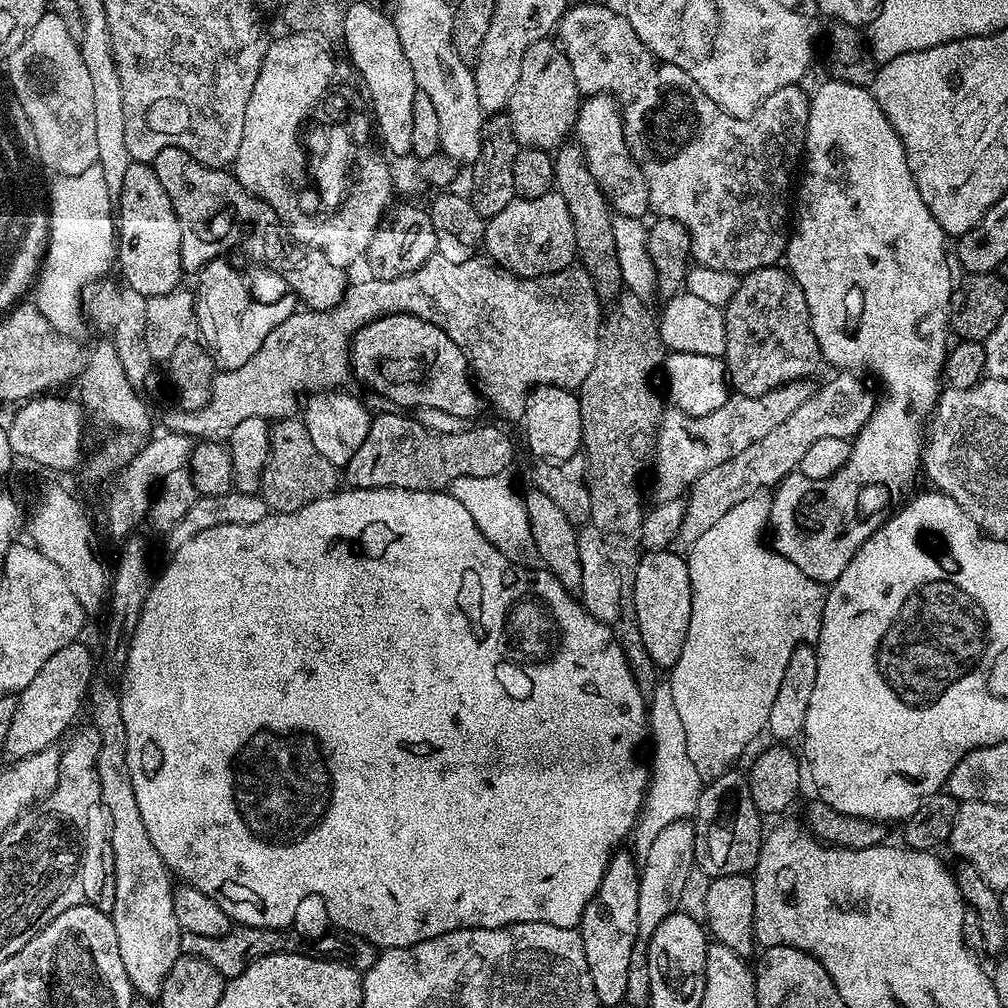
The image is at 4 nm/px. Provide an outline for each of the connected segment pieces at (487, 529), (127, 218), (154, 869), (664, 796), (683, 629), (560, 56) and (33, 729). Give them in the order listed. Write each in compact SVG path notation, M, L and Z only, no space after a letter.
M507 475L490 478L454 478L451 493L474 518L478 530L503 554L511 564L535 569L540 564L538 546L534 546L534 534L530 534L530 518L526 518L524 497L508 481Z
M133 162L126 166L126 174L122 177L122 194L118 198L118 237L116 239L115 267L120 267L123 283L130 289L146 297L158 294L170 294L181 287L186 273L182 266L182 230L178 226L178 214L174 214L174 206L170 194L166 194L166 186L158 182L158 174L154 174L151 164Z
M97 683L90 692L90 708L96 711L94 726L102 738L102 746L98 750L96 769L100 783L100 801L106 809L106 833L108 846L112 854L114 866L114 902L110 915L114 922L114 934L118 934L118 954L122 954L122 966L126 966L126 974L132 983L132 991L139 997L159 997L162 986L166 982L166 974L178 962L180 951L181 930L178 918L174 918L174 887L173 877L167 866L162 862L158 850L154 850L154 842L150 842L150 834L146 834L146 826L142 823L142 810L138 810L138 798L134 798L134 782L128 769L128 739L126 738L126 722L122 722L120 697L104 684Z
M668 682L657 683L650 693L646 704L646 728L650 733L650 740L652 736L652 764L650 763L648 793L644 796L644 806L640 810L634 829L634 852L640 858L650 854L650 846L654 846L654 838L658 838L663 828L679 820L695 817L702 791L702 783L693 763L690 762L689 752L686 751L685 729L677 707L674 706Z
M645 551L641 555L638 570L634 574L634 609L637 615L636 624L641 631L646 653L657 669L670 670L682 653L691 614L688 562L679 551Z
M552 38L534 42L522 58L518 86L514 86L506 105L506 115L516 143L521 148L559 148L573 135L581 103L582 93L574 82L574 70L564 49Z
M84 642L62 646L62 650L58 650L58 654L48 659L38 674L34 674L34 682L30 682L30 686L26 686L16 696L14 722L10 722L10 734L6 734L2 752L13 761L18 761L53 747L57 743L55 740L77 723L76 715L83 704L85 707L86 697L93 684L91 650Z

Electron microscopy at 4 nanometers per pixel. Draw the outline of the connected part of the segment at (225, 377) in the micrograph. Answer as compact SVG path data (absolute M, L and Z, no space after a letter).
M437 254L431 256L422 266L418 266L418 270L414 270L405 276L390 278L389 280L367 279L362 281L361 284L353 283L348 291L344 293L344 299L335 308L329 308L327 312L297 310L292 313L290 318L286 318L286 322L278 322L278 326L274 326L274 330L270 330L270 334L266 334L266 342L262 342L262 346L258 346L258 354L254 354L254 358L250 358L250 362L245 362L244 365L231 370L220 370L215 373L212 393L210 394L208 404L204 408L198 409L196 412L185 412L181 410L168 412L164 416L163 427L169 432L180 432L184 436L191 436L193 438L216 438L219 437L219 432L221 434L231 432L234 426L238 426L238 422L242 422L242 418L262 418L269 422L275 422L295 417L298 412L296 392L304 392L303 394L326 392L347 385L344 383L347 382L348 376L350 380L350 345L356 331L362 326L369 324L371 320L378 319L380 316L393 316L399 312L405 312L411 316L422 318L426 322L430 322L443 330L463 350L464 356L468 360L469 369L474 373L475 379L478 381L487 403L489 400L492 403L493 410L498 415L505 416L508 420L519 421L523 417L526 398L529 392L537 388L540 384L553 384L559 388L576 390L579 389L582 382L586 382L586 374L590 374L590 370L594 370L594 358L598 358L598 346L600 345L600 325L602 323L602 308L600 312L600 307L602 307L602 301L600 295L594 290L594 282L590 278L590 274L586 274L584 269L579 266L564 268L561 272L556 272L552 276L525 278L523 276L516 276L512 272L507 272L502 265L496 263L495 260L484 254L477 254L474 258L470 258L466 262L458 262L457 264L454 262L446 262L446 258L442 258Z

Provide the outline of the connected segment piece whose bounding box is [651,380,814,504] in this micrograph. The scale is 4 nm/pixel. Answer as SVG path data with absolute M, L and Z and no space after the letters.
M795 380L783 384L781 388L770 390L761 396L729 395L728 401L711 414L691 416L682 410L669 407L662 415L656 433L656 451L654 453L654 472L651 499L657 504L679 500L691 488L692 483L706 470L714 470L714 466L722 466L722 462L730 462L746 446L758 442L758 438L766 438L774 426L786 422L806 398L814 391L808 380Z

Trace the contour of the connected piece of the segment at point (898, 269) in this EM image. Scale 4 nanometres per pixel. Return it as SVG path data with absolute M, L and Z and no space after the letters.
M831 78L825 79L825 84L810 96L808 106L808 125L806 126L806 138L804 139L804 150L802 153L802 172L804 168L804 181L799 181L800 205L795 205L794 212L800 215L800 221L795 221L794 231L789 235L786 249L787 271L802 286L806 294L806 306L810 314L810 322L814 330L814 338L820 347L820 355L823 363L833 364L836 370L861 370L869 368L874 375L880 379L884 387L884 397L879 397L876 409L872 411L872 417L862 426L862 430L851 441L852 452L846 458L844 465L830 478L815 480L806 478L800 471L794 471L787 478L776 485L775 490L780 493L776 496L776 505L770 508L772 521L776 528L776 544L780 544L780 552L788 552L788 557L796 560L796 564L803 569L804 573L810 574L810 578L816 578L825 586L831 586L850 566L854 554L860 547L874 535L878 529L884 527L884 521L897 506L903 505L913 495L912 487L916 484L916 475L919 477L922 472L922 453L924 451L924 437L928 417L931 416L936 401L942 391L942 373L944 371L944 359L948 357L950 347L950 313L952 310L952 294L954 291L954 280L952 284L952 268L948 265L948 256L944 253L946 237L942 226L930 214L926 202L922 202L922 194L918 194L918 186L914 182L914 174L906 162L906 150L886 114L882 114L882 106L872 97L871 91L867 88L850 86L841 80Z

